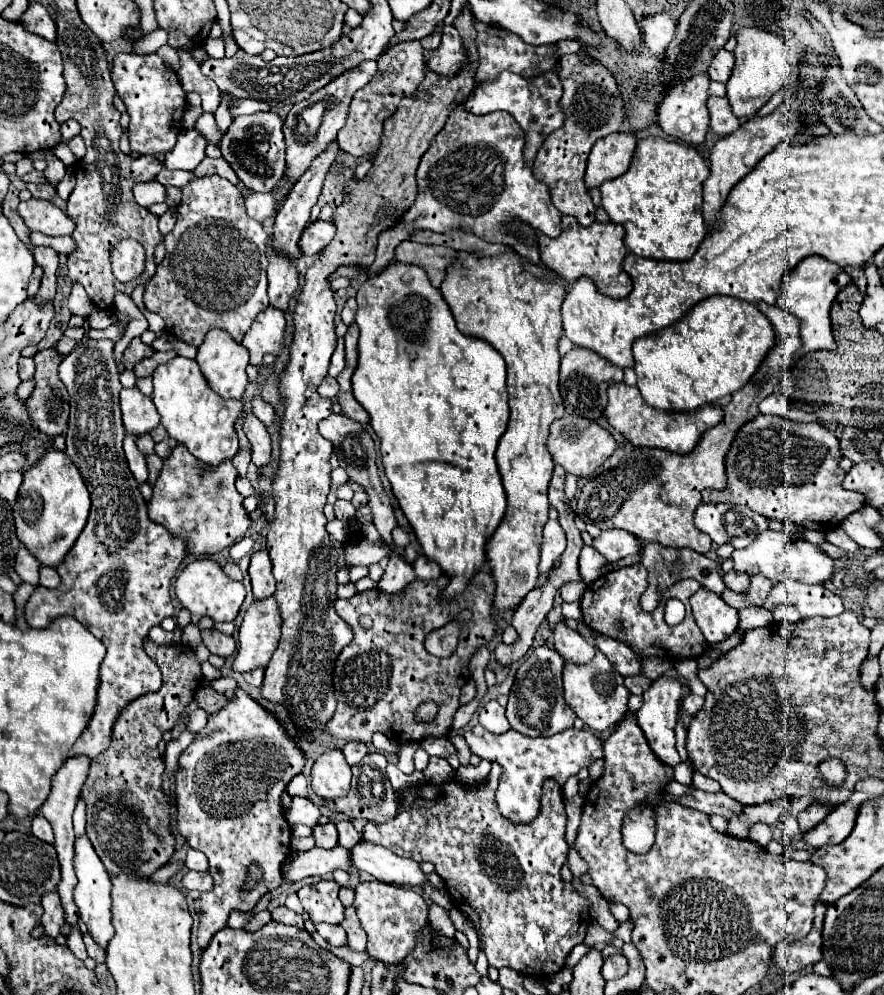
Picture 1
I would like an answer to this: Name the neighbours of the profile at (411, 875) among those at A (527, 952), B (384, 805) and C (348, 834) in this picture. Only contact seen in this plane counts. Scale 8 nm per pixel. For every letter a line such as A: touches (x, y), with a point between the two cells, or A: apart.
A: touches (390, 850)
B: apart
C: touches (354, 844)

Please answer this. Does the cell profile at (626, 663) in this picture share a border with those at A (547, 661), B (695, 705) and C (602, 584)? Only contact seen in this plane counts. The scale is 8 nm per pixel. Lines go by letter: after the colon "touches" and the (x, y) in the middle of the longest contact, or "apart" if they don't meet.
A: apart
B: apart
C: touches (622, 641)

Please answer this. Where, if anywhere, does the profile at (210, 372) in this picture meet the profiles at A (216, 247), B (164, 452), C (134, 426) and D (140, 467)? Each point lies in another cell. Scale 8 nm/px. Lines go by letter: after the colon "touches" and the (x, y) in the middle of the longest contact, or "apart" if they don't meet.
A: touches (220, 330)
B: apart
C: apart
D: apart

